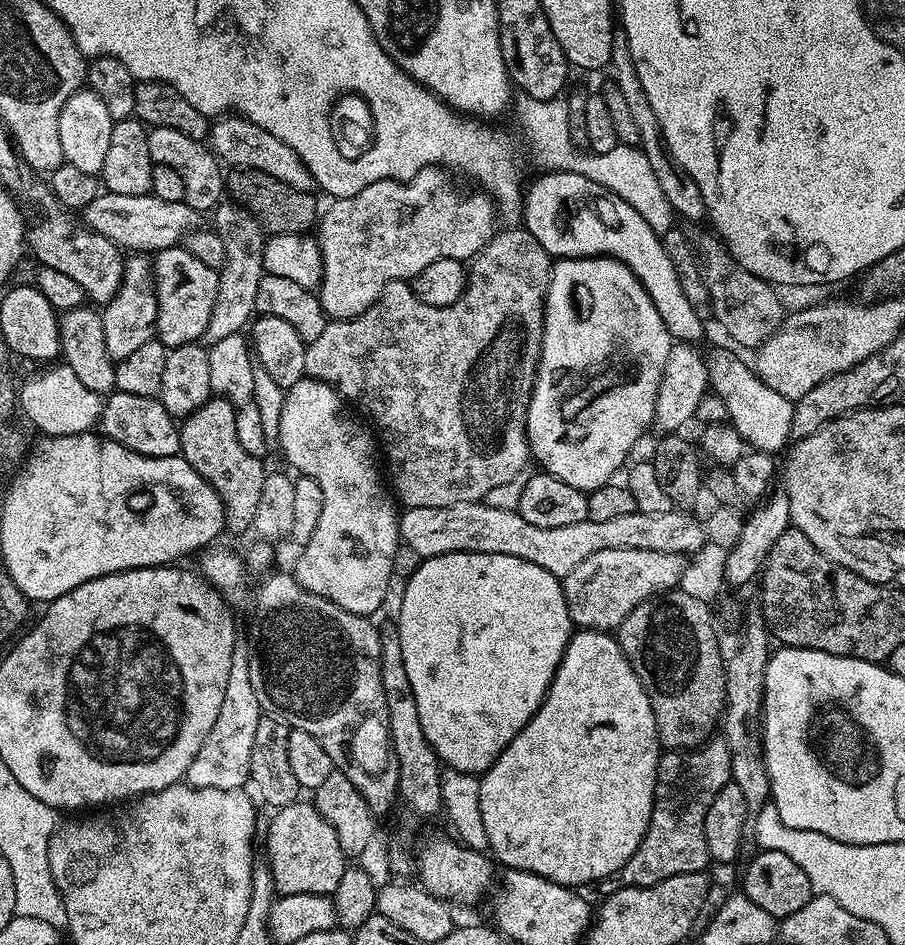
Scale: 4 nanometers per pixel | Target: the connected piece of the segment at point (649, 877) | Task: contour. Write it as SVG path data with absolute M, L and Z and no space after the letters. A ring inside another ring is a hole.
M713 738L691 750L668 750L656 767L656 789L646 834L614 880L621 888L654 886L678 874L703 872L710 864L706 846L706 810L732 778L730 750L723 739Z

